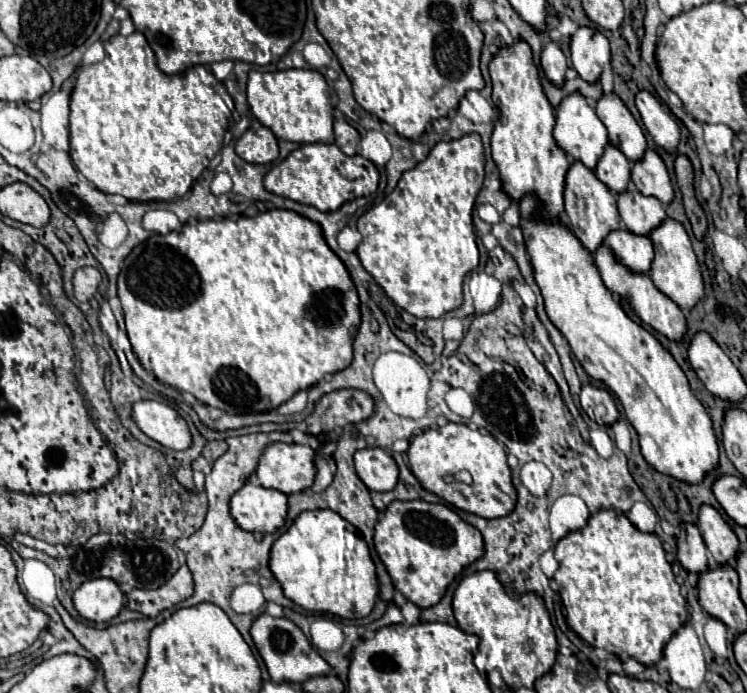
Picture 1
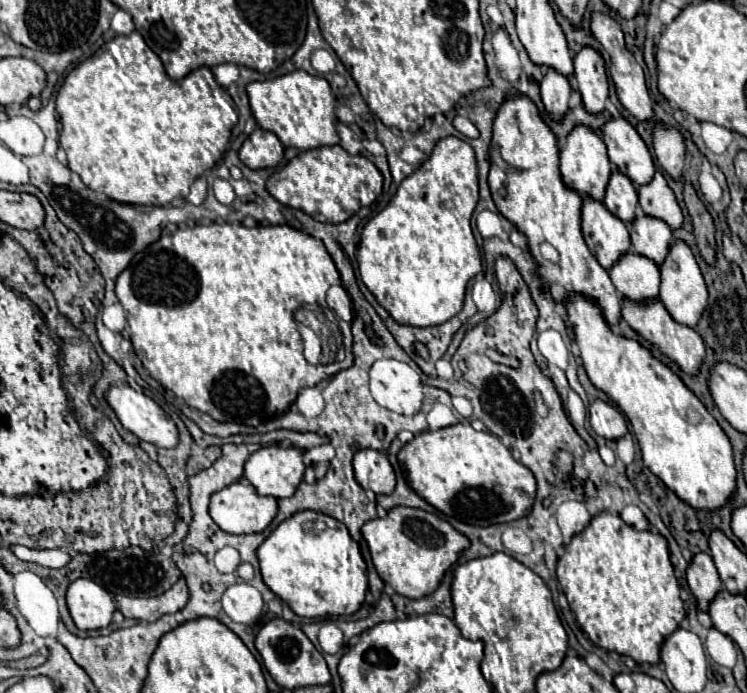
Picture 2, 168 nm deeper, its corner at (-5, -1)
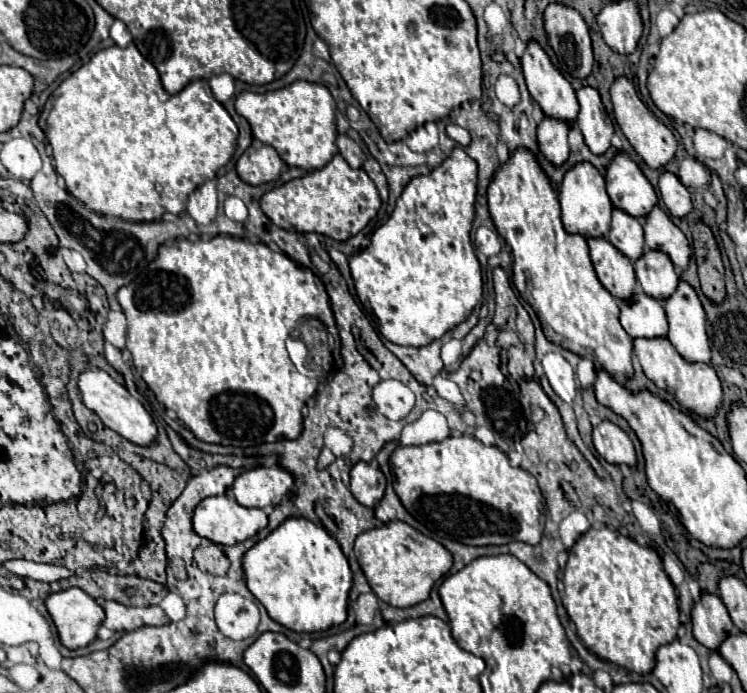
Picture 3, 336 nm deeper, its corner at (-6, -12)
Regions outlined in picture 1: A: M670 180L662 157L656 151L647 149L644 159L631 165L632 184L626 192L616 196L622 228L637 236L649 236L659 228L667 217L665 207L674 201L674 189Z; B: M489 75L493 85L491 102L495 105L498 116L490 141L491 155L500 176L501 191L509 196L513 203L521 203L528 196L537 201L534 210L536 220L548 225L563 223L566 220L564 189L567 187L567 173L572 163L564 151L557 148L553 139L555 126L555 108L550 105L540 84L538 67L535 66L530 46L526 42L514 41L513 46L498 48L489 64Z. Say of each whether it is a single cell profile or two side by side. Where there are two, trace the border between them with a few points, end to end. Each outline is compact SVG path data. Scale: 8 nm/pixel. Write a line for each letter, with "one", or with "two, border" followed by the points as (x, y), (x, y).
A: two, border (632, 184), (641, 194), (652, 196), (665, 206)
B: one

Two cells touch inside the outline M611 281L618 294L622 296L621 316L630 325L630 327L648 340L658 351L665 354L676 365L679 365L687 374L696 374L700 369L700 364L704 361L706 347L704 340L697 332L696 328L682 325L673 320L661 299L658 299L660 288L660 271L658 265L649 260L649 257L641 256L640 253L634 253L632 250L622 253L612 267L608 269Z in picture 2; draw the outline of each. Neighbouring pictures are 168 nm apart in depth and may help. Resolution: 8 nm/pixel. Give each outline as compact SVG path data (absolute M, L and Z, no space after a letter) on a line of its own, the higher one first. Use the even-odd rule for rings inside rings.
M627 251L608 269L608 273L620 296L632 301L658 298L660 271L649 257Z
M622 297L621 316L630 327L648 340L658 351L665 354L687 374L696 374L704 361L706 347L696 328L682 325L673 320L661 299L632 301Z

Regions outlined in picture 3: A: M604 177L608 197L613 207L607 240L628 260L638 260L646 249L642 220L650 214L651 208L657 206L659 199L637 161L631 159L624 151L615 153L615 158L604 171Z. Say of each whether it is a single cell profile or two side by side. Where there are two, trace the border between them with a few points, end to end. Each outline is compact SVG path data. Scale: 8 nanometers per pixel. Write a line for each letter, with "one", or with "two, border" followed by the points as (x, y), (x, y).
A: two, border (613, 209), (621, 209), (625, 213), (641, 220)

